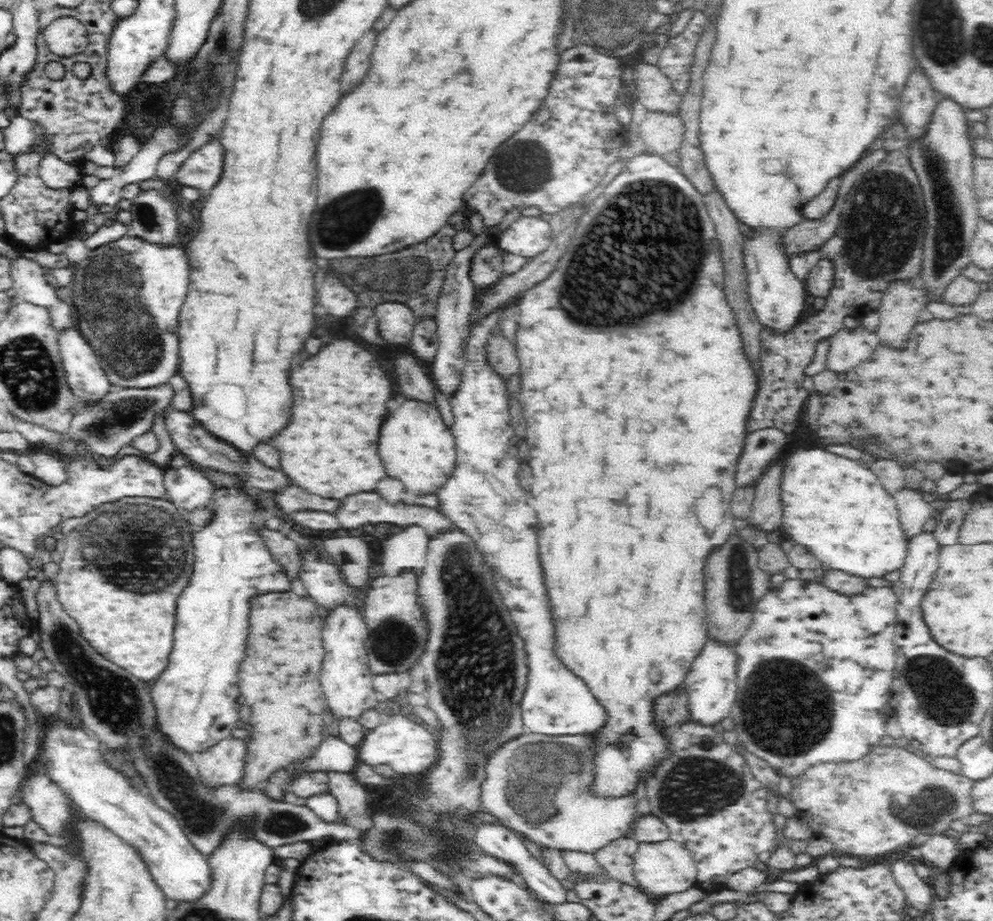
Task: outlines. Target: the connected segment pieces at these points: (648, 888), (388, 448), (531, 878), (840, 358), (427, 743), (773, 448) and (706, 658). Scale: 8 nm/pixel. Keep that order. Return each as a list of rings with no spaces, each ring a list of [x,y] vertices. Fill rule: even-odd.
[[[672,839],[641,843],[634,857],[633,867],[635,881],[639,884],[638,888],[654,900],[698,886],[696,860],[684,845]]]
[[[406,400],[400,408],[392,410],[380,428],[378,452],[388,476],[402,480],[416,495],[436,492],[444,480],[448,480],[456,464],[454,436],[444,424],[434,401]]]
[[[487,819],[478,828],[476,835],[473,836],[473,842],[476,843],[481,850],[491,858],[496,858],[508,865],[514,867],[516,879],[523,882],[523,886],[530,890],[531,894],[536,896],[539,901],[548,903],[550,905],[563,905],[568,902],[568,894],[566,889],[562,886],[551,873],[548,868],[544,867],[540,860],[537,860],[528,852],[528,848],[524,845],[521,835],[512,829],[506,828],[497,821]]]
[[[864,326],[853,329],[844,327],[829,340],[826,368],[839,377],[850,372],[861,362],[868,360],[879,345],[875,331],[868,331]]]
[[[392,716],[388,724],[380,724],[365,736],[362,744],[356,748],[358,762],[370,766],[388,764],[394,772],[401,775],[419,774],[436,762],[436,738],[424,726],[414,724],[406,716]]]
[[[775,428],[756,430],[748,433],[744,445],[738,470],[736,470],[736,484],[740,488],[754,486],[760,474],[772,464],[782,448],[790,442],[789,435]]]
[[[708,639],[700,656],[696,658],[696,664],[692,664],[682,688],[688,695],[689,720],[705,727],[713,727],[724,718],[730,717],[734,700],[736,700],[736,692],[738,692],[735,648]]]

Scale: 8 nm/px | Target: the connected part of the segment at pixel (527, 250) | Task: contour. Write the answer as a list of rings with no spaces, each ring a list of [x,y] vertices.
[[[520,215],[496,238],[495,245],[505,252],[532,258],[544,252],[552,241],[549,222],[538,216]]]

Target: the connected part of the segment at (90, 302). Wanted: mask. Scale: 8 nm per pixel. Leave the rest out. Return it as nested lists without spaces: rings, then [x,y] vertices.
[[[125,235],[124,238],[120,238],[118,242],[112,242],[112,244],[106,244],[100,248],[91,250],[89,257],[85,258],[80,264],[75,265],[74,279],[70,284],[73,292],[73,307],[70,312],[75,317],[75,322],[78,330],[85,336],[88,344],[94,349],[94,352],[99,356],[99,361],[103,371],[106,373],[110,385],[120,386],[122,388],[152,388],[158,387],[162,384],[169,384],[169,380],[176,376],[180,372],[180,336],[176,334],[176,328],[178,328],[179,320],[178,314],[180,314],[180,306],[184,304],[184,298],[189,291],[190,284],[190,265],[187,258],[186,250],[182,250],[181,246],[155,246],[146,240],[140,238],[132,238]]]

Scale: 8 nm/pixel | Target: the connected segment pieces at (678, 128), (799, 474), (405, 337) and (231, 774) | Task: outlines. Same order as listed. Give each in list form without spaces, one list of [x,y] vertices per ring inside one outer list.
[[[648,111],[640,124],[639,136],[649,152],[666,156],[677,150],[685,137],[685,127],[679,111],[674,113]]]
[[[800,448],[794,450],[782,470],[782,528],[794,538],[794,542],[806,546],[816,554],[822,564],[844,570],[862,578],[882,578],[888,572],[900,570],[906,558],[908,540],[898,522],[898,510],[894,498],[882,488],[876,474],[860,466],[856,460],[836,456],[822,448]]]
[[[399,302],[382,303],[373,307],[380,334],[389,344],[410,344],[417,320],[412,310]]]
[[[228,737],[204,752],[191,755],[198,769],[200,781],[208,789],[236,785],[244,776],[245,739]]]

